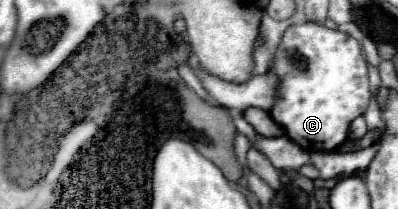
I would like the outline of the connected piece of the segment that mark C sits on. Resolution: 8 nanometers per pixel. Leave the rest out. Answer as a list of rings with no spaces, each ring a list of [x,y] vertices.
[[[315,23],[291,25],[271,67],[281,79],[281,99],[271,109],[271,117],[307,151],[335,151],[347,139],[351,121],[363,115],[371,101],[367,59],[361,45],[337,29]]]

